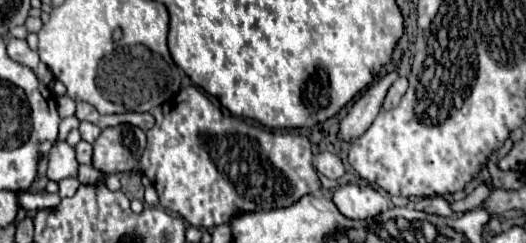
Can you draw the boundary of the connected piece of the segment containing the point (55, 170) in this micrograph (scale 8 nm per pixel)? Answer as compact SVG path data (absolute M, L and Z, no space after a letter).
M54 141L52 149L48 151L48 179L62 181L66 177L78 175L78 161L74 147L70 147L66 141Z

